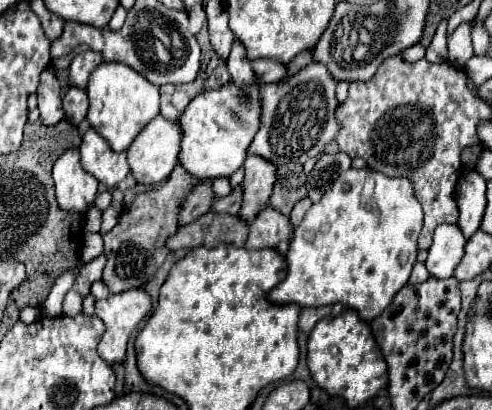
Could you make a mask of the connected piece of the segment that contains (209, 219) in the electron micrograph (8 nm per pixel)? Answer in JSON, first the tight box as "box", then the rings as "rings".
{"box":[167,213,249,251],"rings":[[[205,213],[193,223],[179,227],[173,237],[167,241],[169,251],[177,249],[195,249],[195,247],[217,247],[219,243],[231,243],[243,247],[247,239],[249,225],[235,215],[217,215]]]}

